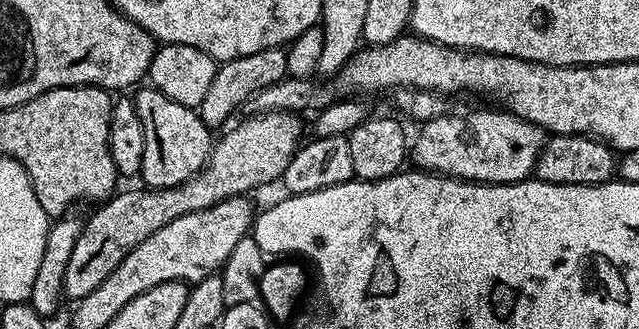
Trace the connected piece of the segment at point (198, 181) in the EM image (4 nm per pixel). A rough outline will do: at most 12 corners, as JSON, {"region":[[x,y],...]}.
{"region":[[298,112],[255,113],[168,189],[116,192],[65,267],[77,303],[165,223],[278,182]]}

